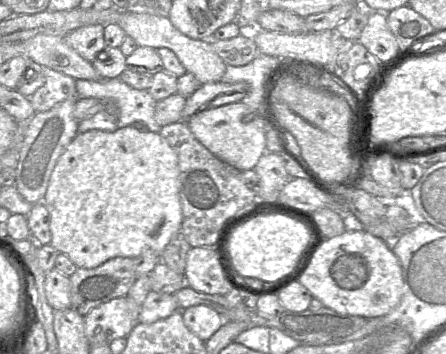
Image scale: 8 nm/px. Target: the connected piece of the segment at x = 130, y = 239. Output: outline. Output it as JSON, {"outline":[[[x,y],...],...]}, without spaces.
{"outline":[[[126,126],[113,132],[90,130],[77,134],[57,160],[49,179],[43,204],[50,214],[50,244],[60,253],[67,255],[77,268],[96,268],[115,257],[135,258],[144,249],[152,249],[162,254],[171,239],[180,232],[182,224],[182,208],[179,197],[179,161],[175,150],[156,132],[140,130],[134,126]]]}

